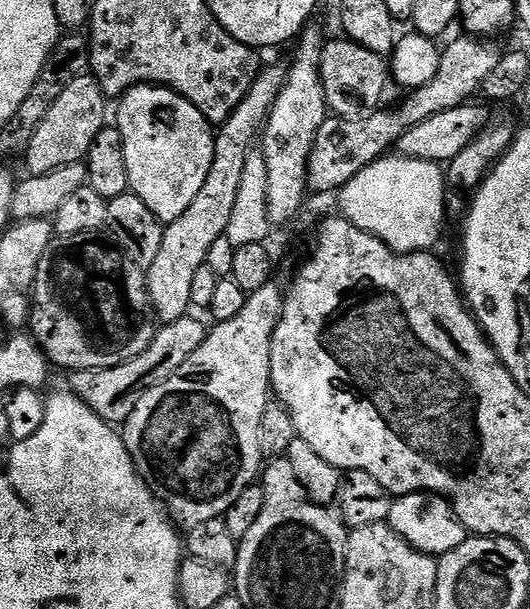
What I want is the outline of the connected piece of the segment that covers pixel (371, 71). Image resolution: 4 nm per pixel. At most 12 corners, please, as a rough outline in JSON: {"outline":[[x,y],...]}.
{"outline":[[328,39],[319,73],[328,109],[366,116],[384,103],[388,61]]}

